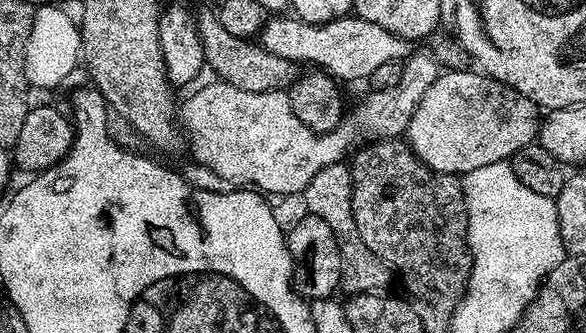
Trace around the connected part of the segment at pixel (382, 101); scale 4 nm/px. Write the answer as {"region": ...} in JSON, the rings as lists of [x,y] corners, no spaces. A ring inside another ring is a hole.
{"region":[[[413,53],[404,62],[402,80],[398,80],[394,88],[372,90],[364,106],[357,108],[353,118],[345,117],[338,128],[325,134],[315,134],[310,128],[306,128],[306,124],[302,124],[302,120],[298,120],[298,116],[294,116],[292,99],[285,91],[242,92],[242,88],[219,80],[212,80],[209,86],[194,91],[185,102],[183,99],[178,110],[178,121],[186,135],[190,150],[192,146],[192,154],[197,158],[196,162],[204,169],[216,173],[222,180],[230,182],[233,187],[255,188],[268,196],[273,196],[272,194],[300,196],[303,195],[306,184],[310,184],[310,180],[314,180],[314,176],[318,176],[322,168],[335,162],[344,162],[357,144],[363,142],[371,144],[386,138],[399,139],[407,131],[422,96],[426,96],[430,84],[434,84],[434,80],[442,73],[438,58],[437,62],[432,54]]]}

